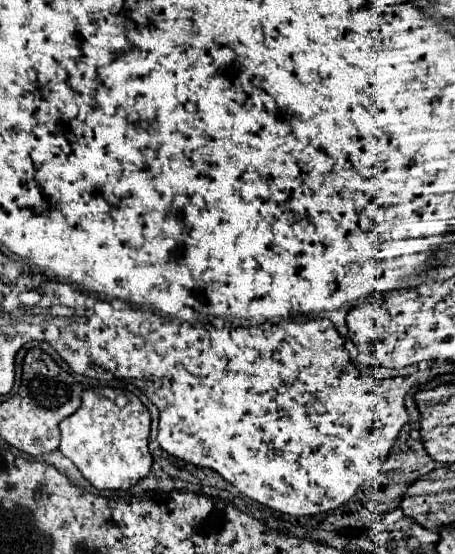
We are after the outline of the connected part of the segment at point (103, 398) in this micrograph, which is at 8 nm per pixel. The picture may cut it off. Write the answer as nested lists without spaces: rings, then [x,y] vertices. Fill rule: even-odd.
[[[96,387],[82,393],[82,407],[60,421],[60,451],[80,469],[96,487],[126,491],[144,479],[152,467],[148,453],[150,413],[144,403],[130,391]]]

